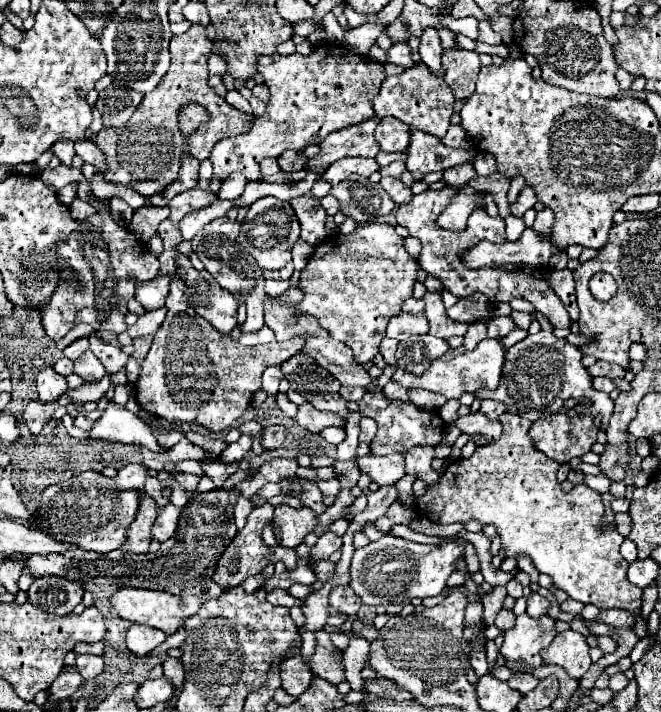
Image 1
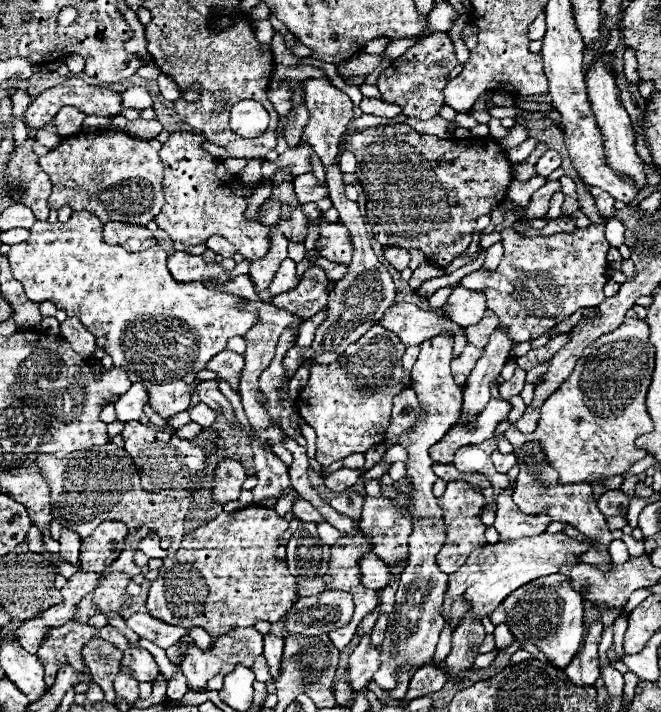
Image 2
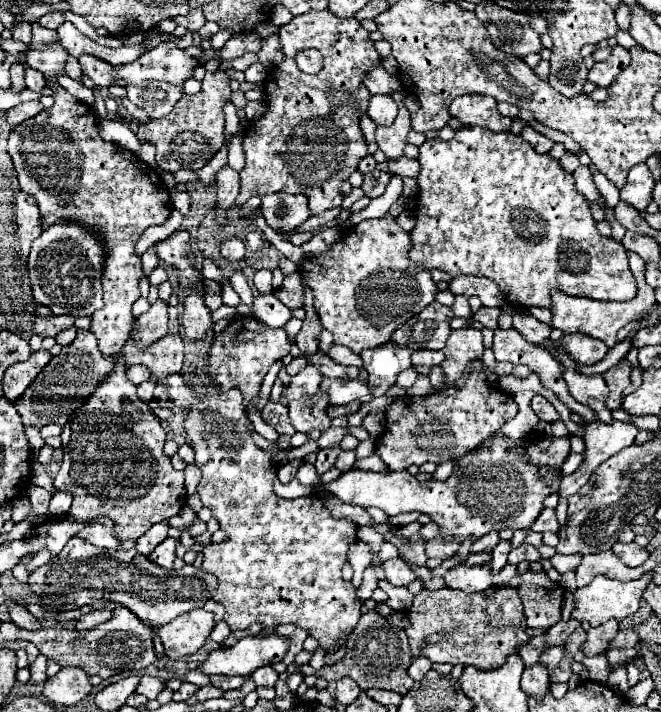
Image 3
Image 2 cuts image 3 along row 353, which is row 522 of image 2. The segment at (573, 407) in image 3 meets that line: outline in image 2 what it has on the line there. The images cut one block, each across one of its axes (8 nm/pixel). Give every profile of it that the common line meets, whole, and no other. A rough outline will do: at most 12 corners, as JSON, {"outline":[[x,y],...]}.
{"outline":[[502,490],[494,528],[500,540],[536,536],[552,520],[528,516]]}

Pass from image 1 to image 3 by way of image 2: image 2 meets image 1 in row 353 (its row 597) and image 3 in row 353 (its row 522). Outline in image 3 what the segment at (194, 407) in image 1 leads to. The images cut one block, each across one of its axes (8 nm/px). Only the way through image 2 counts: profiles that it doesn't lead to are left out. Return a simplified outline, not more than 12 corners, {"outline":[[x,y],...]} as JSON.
{"outline":[[236,316],[214,334],[206,374],[244,406],[290,342],[282,328]]}

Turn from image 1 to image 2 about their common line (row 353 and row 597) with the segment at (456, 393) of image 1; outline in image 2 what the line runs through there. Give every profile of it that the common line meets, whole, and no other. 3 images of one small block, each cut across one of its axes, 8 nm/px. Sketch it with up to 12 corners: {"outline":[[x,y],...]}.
{"outline":[[542,532],[484,544],[450,574],[442,616],[456,628],[592,546]]}

